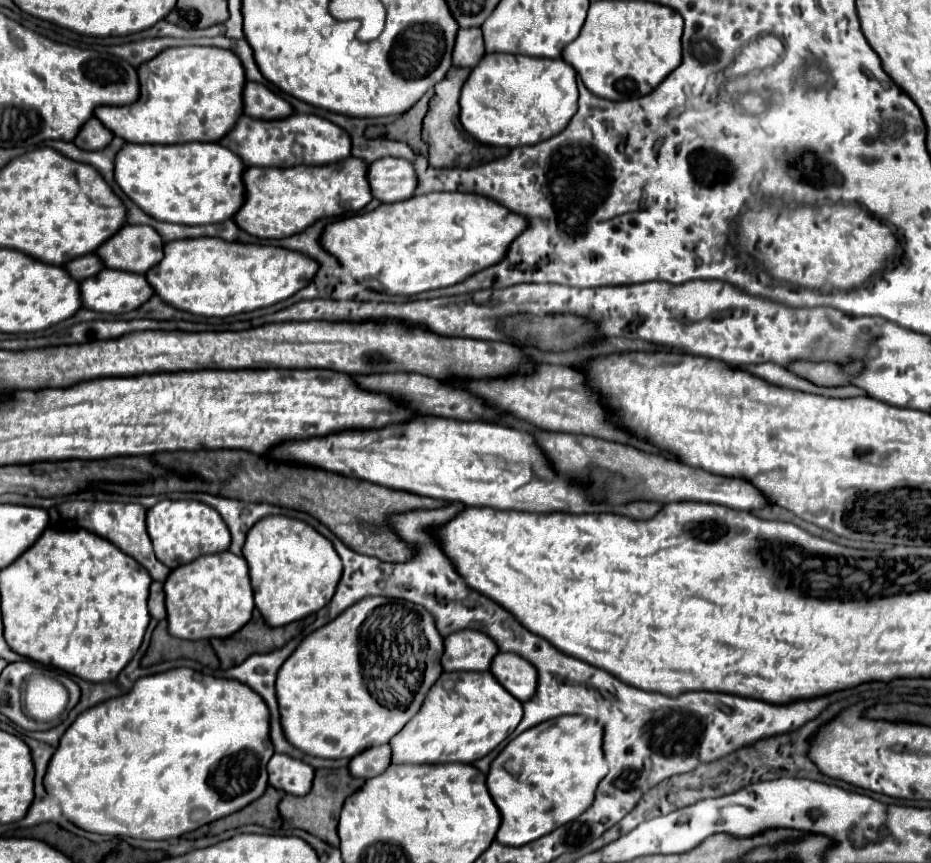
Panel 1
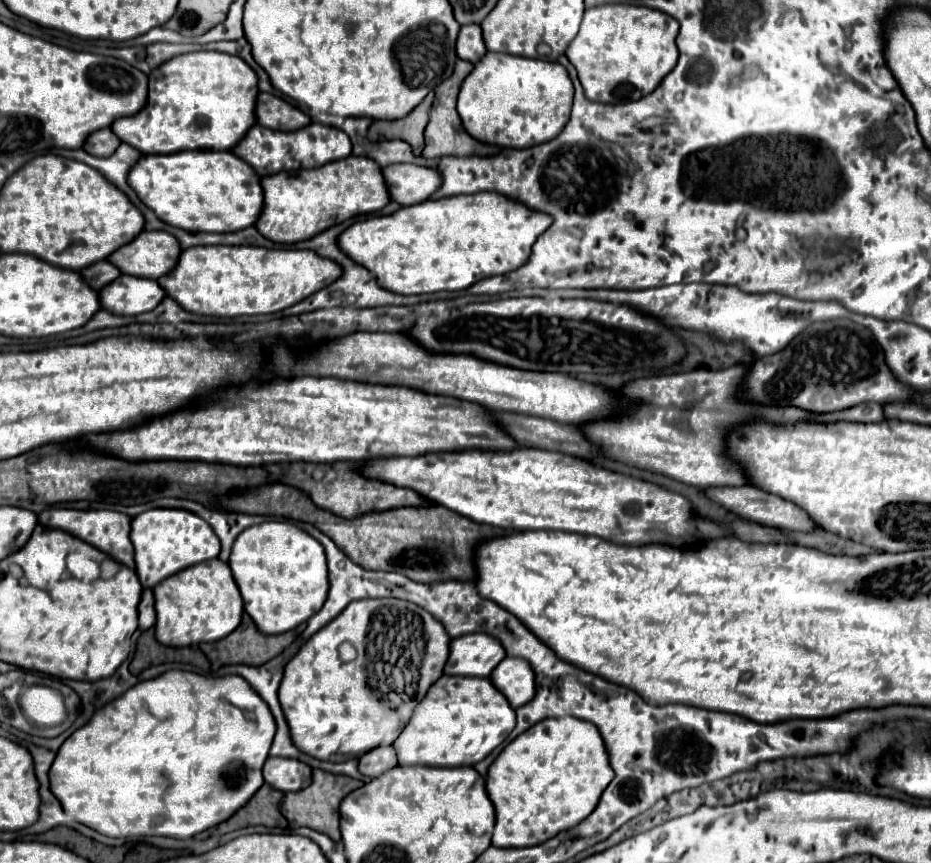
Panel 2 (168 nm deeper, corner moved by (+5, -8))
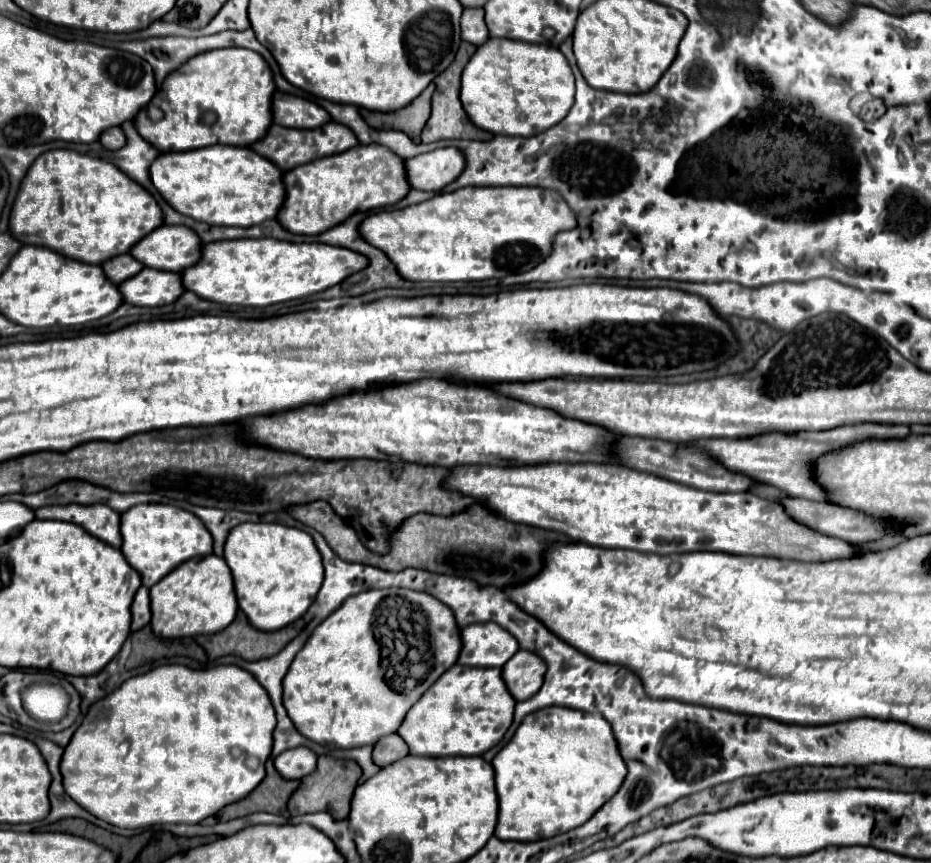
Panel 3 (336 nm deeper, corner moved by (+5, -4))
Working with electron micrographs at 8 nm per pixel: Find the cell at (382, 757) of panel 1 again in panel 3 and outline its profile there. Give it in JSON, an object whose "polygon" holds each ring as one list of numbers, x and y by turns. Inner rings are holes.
{"polygon":[[389,734,385,738,381,738,377,744,375,744,375,750,373,750,373,760,377,766,387,766,403,756,409,754,409,748,407,744,403,742,403,738,399,734]]}

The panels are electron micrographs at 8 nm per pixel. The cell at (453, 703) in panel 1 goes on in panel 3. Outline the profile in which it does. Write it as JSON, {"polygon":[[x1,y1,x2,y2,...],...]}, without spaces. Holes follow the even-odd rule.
{"polygon":[[455,664,415,702,415,706,411,706,397,734,407,742,409,752,417,756,481,756,505,736,513,722,515,704,517,700,513,700,507,690,501,668,469,668]]}

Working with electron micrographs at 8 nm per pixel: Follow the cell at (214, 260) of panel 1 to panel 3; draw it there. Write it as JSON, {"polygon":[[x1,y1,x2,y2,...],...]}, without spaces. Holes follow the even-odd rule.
{"polygon":[[247,238,205,244,201,260,183,270,181,278,187,290,205,300,239,306,269,306,323,292,343,282,347,276,363,270,367,264,367,256,341,246,329,246,321,242,297,244,275,238]]}

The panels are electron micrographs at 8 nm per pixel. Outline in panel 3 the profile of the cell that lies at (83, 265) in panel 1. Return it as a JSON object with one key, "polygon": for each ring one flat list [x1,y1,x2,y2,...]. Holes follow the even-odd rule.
{"polygon":[[131,254,115,256,101,266,103,266,105,274,109,274,109,278,113,278,113,282,117,282,117,284,133,278,135,274,139,274,143,270,143,264,137,258,133,258]]}

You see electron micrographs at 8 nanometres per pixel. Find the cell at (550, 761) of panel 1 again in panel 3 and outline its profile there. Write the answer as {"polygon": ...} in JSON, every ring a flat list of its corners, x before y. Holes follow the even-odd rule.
{"polygon":[[561,706,525,716,509,744,493,758,493,768,499,796,495,836,521,842,551,838,585,824,627,776,611,724,601,714]]}

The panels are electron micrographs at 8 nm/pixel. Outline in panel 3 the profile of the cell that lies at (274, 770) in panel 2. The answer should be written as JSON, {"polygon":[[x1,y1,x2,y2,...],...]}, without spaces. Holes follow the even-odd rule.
{"polygon":[[307,746,285,750,275,758,275,768,283,778,289,780,311,774,315,770,315,764,317,764,317,754]]}

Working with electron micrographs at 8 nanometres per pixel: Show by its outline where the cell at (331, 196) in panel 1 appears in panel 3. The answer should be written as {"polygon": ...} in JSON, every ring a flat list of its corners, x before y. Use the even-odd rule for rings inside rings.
{"polygon":[[359,144,341,154,317,158,305,166,285,172,287,198,279,212,279,222,293,234,317,236,345,222,355,212,393,206,403,200,411,186,405,160,381,144]]}

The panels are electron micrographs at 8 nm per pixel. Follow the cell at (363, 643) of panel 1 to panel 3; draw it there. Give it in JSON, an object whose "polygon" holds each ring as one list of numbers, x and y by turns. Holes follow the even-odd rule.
{"polygon":[[381,588,381,590,365,590,357,596,351,596,349,600,345,600,325,622,321,622,317,626,317,630,313,630,313,634,309,636,309,642,303,646,303,650,297,654,297,658,293,660,289,674,285,676,283,682,283,702,287,708,289,718,293,720,295,728,307,736,309,740,323,744,327,748,357,748,357,746,369,746,375,744,379,738,397,732,397,728,401,726,405,714,409,712,409,708,421,698,421,694,443,674,447,672,459,658,461,652,461,628,455,622,455,616,451,612,449,606,445,606,443,602,439,602,437,598,433,598,427,592,417,592,417,590,407,590,407,588]]}

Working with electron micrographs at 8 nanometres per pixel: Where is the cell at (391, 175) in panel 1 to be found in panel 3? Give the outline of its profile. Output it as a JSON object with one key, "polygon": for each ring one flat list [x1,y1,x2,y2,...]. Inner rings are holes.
{"polygon":[[447,146,409,158,405,162,411,188,417,190,441,190,465,170,465,154,459,148]]}

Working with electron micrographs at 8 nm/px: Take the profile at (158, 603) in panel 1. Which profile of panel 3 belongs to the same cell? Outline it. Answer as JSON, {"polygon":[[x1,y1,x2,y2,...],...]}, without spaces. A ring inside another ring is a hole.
{"polygon":[[141,586,135,594,135,600,131,604,131,614,133,614,133,622,131,622,131,630,139,630,143,626,147,626,151,622,151,610,149,610,149,590,145,586]]}

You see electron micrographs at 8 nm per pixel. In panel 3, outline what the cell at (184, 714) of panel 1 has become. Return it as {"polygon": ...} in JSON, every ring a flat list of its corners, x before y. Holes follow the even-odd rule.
{"polygon":[[181,664,157,666,147,674,129,678,129,682,121,684,117,690,113,690,113,694,109,694,107,698,103,698,101,702,91,706,83,724,75,730,71,742,65,748,65,754,61,760,63,786,65,786,65,792,79,806,83,806,85,810,95,814,97,818,101,818,113,826,119,826,119,828,145,828,145,826,153,826,153,824,197,824,197,822,205,820,207,816,217,814,223,806,245,798,265,778,265,762,267,762,271,748,273,748,273,728,275,728,275,710,269,700,269,694,247,670,233,666,233,664,205,668,205,670,191,670],[101,708,107,710,105,720,97,720,97,714,101,712],[249,756,259,760,259,766,255,770,247,768,247,764,245,764,245,760]]}

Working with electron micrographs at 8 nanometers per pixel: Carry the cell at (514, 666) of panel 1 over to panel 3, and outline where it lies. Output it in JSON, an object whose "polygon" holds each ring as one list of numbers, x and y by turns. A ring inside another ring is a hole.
{"polygon":[[519,650,505,666,503,680,515,700,527,700,539,692,543,676,547,672,545,660,529,650]]}

